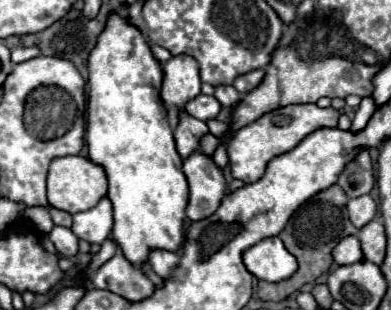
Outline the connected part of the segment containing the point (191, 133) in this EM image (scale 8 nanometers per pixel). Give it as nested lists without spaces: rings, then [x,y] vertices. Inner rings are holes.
[[[181,109],[179,111],[179,125],[175,129],[175,143],[177,143],[179,155],[185,159],[193,151],[197,151],[201,135],[205,135],[207,131],[209,129],[207,129],[205,121],[199,121],[199,119],[191,117],[185,109]]]

